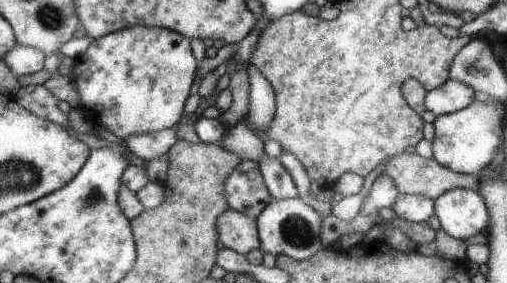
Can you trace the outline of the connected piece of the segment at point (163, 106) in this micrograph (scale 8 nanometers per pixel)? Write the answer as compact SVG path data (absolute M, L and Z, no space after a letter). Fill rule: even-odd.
M134 25L98 37L74 60L73 73L77 75L74 82L83 98L83 113L94 125L104 126L122 143L127 136L161 131L180 123L185 114L184 107L190 101L198 68L192 38L169 28L146 25Z

